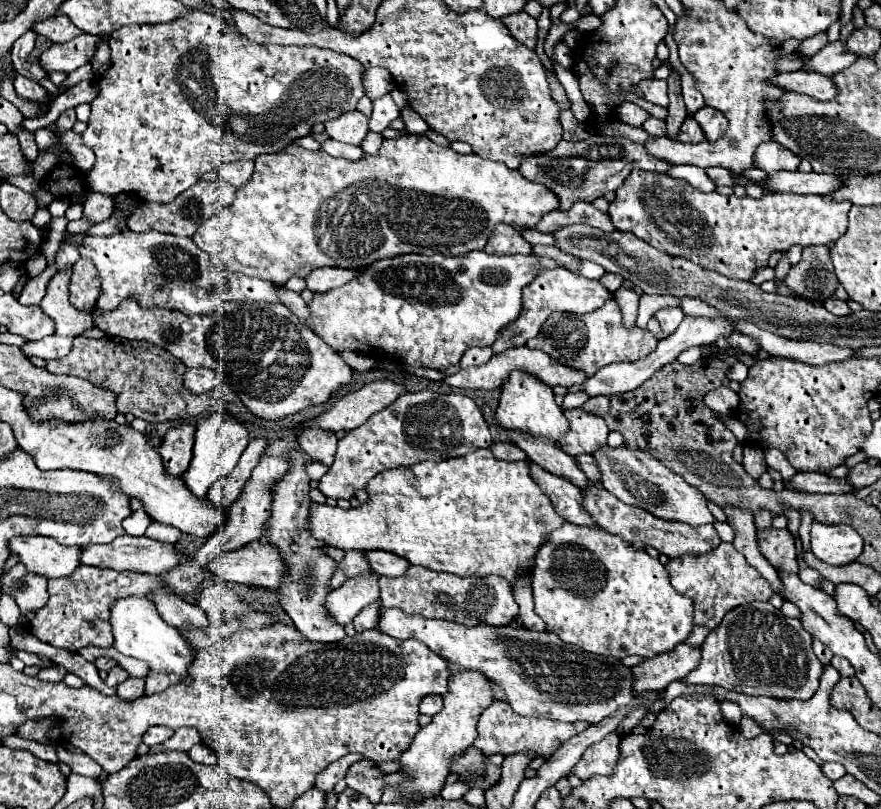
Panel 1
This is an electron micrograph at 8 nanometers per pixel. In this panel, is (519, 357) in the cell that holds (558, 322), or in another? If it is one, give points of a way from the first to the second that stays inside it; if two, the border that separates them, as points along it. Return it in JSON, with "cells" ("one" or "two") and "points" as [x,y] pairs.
{"cells":"two","points":[[526,345],[531,349],[542,350],[542,352],[549,354],[550,358],[562,363],[564,366],[579,370],[581,373],[586,374],[587,378]]}

